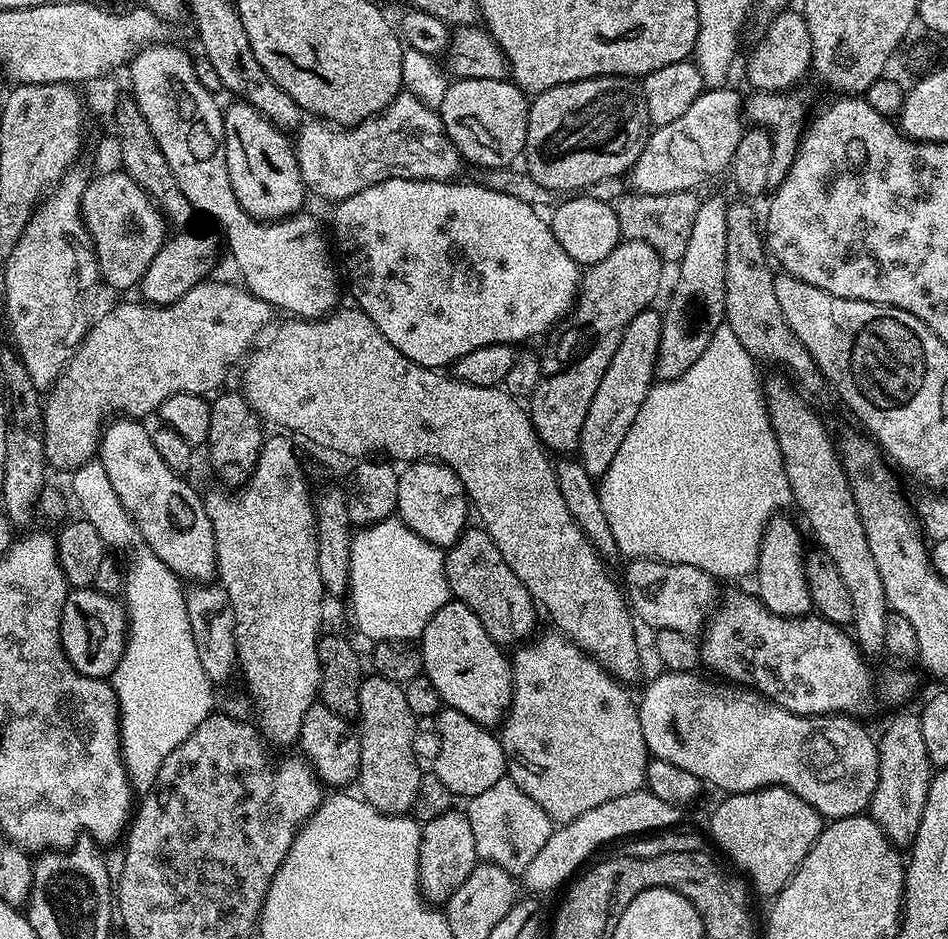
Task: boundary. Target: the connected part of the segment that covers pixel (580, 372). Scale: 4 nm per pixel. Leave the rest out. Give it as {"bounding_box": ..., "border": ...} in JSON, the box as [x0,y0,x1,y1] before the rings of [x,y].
{"bounding_box":[530,239,660,454],"border":[[[621,239],[617,248],[610,250],[606,258],[597,264],[589,264],[583,269],[576,303],[567,317],[564,329],[560,332],[560,352],[569,356],[561,368],[552,373],[541,375],[540,385],[530,397],[530,415],[532,425],[536,427],[536,437],[549,453],[572,454],[577,451],[582,422],[586,422],[586,410],[590,410],[590,402],[594,402],[594,393],[598,391],[598,382],[602,382],[602,374],[610,366],[610,358],[614,358],[614,350],[618,350],[618,342],[622,342],[622,334],[639,312],[647,312],[653,307],[652,299],[660,292],[660,255],[654,246],[646,246],[646,242]]]}

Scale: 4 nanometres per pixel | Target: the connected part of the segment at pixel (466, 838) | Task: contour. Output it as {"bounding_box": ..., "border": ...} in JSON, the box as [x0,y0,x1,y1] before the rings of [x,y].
{"bounding_box":[418,811,478,906],"border":[[[463,811],[440,812],[420,830],[420,849],[418,850],[418,878],[420,879],[420,895],[433,906],[447,905],[448,899],[470,878],[478,863],[476,847],[474,846],[474,830],[470,830],[470,822]]]}

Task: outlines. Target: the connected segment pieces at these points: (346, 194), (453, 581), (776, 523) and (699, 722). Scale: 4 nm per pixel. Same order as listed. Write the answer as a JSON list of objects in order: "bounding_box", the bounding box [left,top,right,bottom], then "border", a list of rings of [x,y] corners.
[{"bounding_box":[294,91,462,202],"border":[[[401,91],[394,97],[390,106],[383,112],[363,120],[361,124],[337,126],[319,118],[309,119],[299,125],[294,136],[296,161],[302,174],[302,182],[309,193],[321,196],[324,200],[339,202],[358,194],[358,190],[366,190],[366,186],[374,186],[390,178],[406,178],[407,180],[450,180],[455,181],[460,172],[462,157],[460,152],[450,142],[446,130],[440,121],[439,111],[426,106],[411,92]]]},{"bounding_box":[444,527,537,645],"border":[[[465,527],[452,547],[447,549],[444,569],[448,591],[455,599],[470,606],[474,614],[478,614],[478,618],[486,626],[486,634],[490,634],[495,644],[515,645],[537,631],[537,605],[526,590],[526,586],[522,586],[518,574],[514,574],[514,570],[506,566],[506,558],[502,558],[502,550],[494,546],[490,534],[484,531],[483,527],[472,527]]]},{"bounding_box":[754,514,812,618],"border":[[[784,514],[773,516],[762,534],[754,578],[757,586],[760,587],[758,599],[775,616],[803,618],[809,615],[812,608],[812,600],[808,596],[808,583],[804,577],[806,544],[796,544],[797,538],[801,535],[801,529],[796,528],[795,522],[787,520]]]},{"bounding_box":[638,671,880,820],"border":[[[661,671],[661,676],[656,676],[644,688],[644,693],[638,696],[638,711],[640,714],[640,725],[642,734],[646,738],[646,746],[649,753],[657,760],[674,762],[674,766],[682,766],[690,774],[694,774],[705,785],[713,784],[716,788],[721,788],[721,793],[735,794],[738,792],[757,792],[758,789],[779,787],[786,788],[798,795],[808,805],[814,806],[816,812],[828,820],[840,819],[861,815],[870,805],[874,790],[878,782],[878,766],[880,765],[879,745],[874,736],[860,724],[855,717],[847,714],[834,716],[798,716],[788,712],[785,708],[778,707],[772,701],[766,699],[759,692],[737,686],[731,682],[716,682],[711,684],[708,680],[703,680],[700,674],[691,672],[670,672]]]}]

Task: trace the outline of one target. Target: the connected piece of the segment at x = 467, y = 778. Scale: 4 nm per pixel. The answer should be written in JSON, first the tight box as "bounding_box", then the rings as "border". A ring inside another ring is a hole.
{"bounding_box":[434,706,505,798],"border":[[[447,706],[441,707],[436,713],[434,723],[436,740],[440,743],[436,748],[436,776],[446,791],[464,796],[463,798],[471,798],[482,794],[482,790],[487,790],[489,786],[494,786],[494,782],[505,779],[504,748],[495,731]]]}

